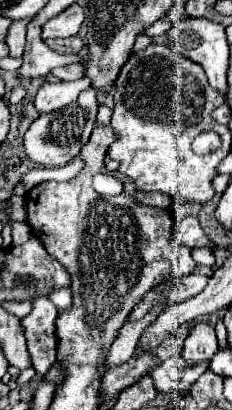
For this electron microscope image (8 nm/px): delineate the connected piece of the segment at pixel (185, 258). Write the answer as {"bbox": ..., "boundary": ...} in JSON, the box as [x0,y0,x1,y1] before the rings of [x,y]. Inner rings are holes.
{"bbox":[179,246,196,276],"boundary":[[[185,246],[180,248],[179,263],[184,276],[187,276],[193,272],[196,267],[196,263],[192,258],[191,249]]]}

